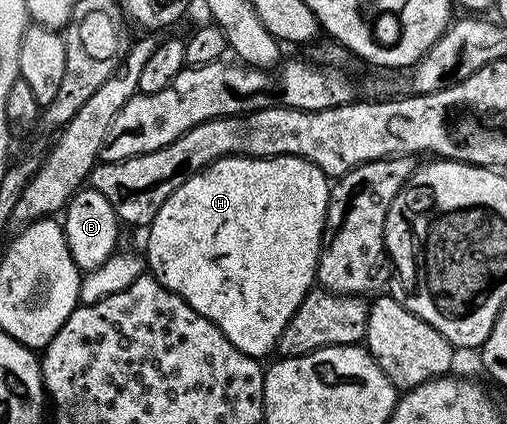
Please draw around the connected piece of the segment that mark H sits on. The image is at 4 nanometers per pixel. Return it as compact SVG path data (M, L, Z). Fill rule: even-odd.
M278 155L278 163L268 163L265 159L255 159L253 157L227 157L218 159L211 167L205 167L203 171L198 171L191 179L184 181L172 197L168 197L170 203L164 201L160 205L160 213L150 223L146 239L146 251L144 259L148 264L149 274L160 281L172 293L176 293L196 313L208 317L236 349L240 349L246 355L263 357L269 351L273 352L278 345L280 333L288 325L288 321L296 313L296 309L304 301L304 297L315 286L318 273L318 254L322 252L322 232L326 229L326 210L330 200L331 180L322 172L315 163L309 163L300 155Z

